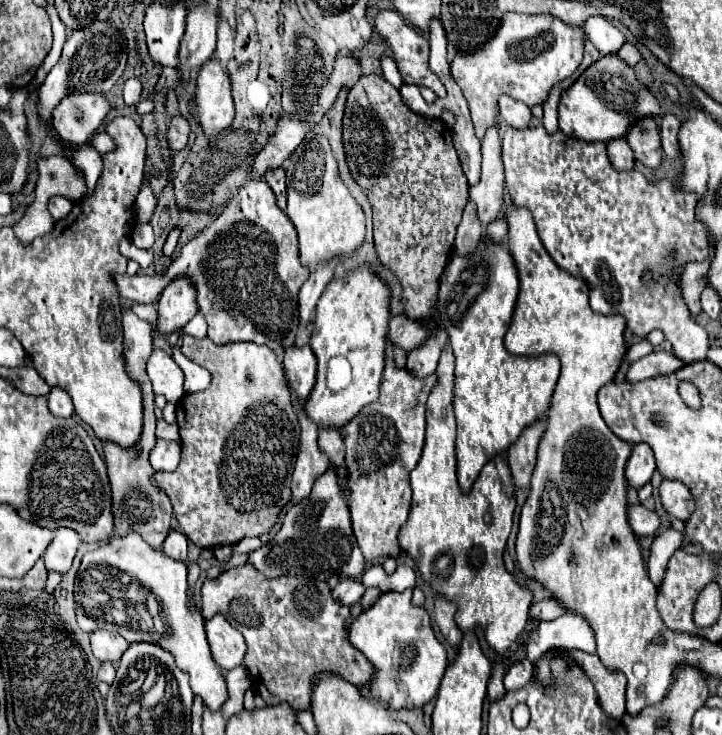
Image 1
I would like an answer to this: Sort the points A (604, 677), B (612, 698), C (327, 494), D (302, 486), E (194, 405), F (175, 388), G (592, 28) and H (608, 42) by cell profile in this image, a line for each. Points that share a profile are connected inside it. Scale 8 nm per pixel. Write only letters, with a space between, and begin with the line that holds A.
A B
C
D
E
F
G H

